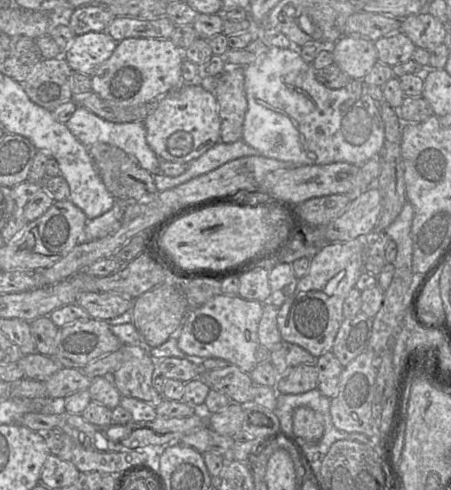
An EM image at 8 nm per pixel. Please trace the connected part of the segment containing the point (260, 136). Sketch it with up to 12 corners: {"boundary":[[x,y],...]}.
{"boundary":[[294,45],[244,67],[241,139],[292,166],[384,147],[362,80],[330,89]]}

